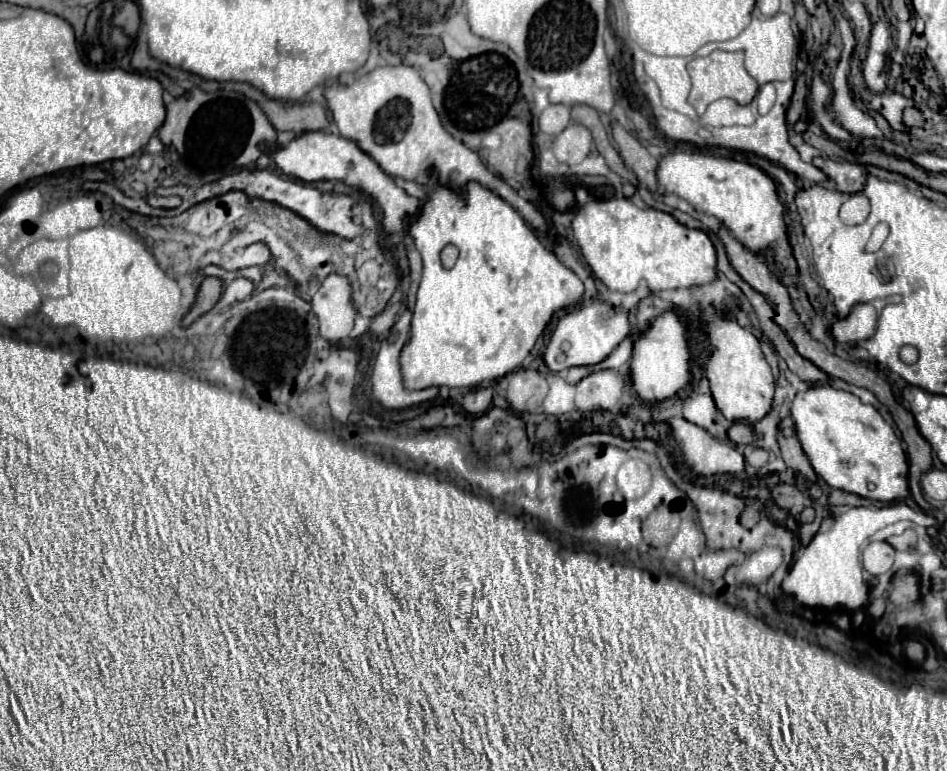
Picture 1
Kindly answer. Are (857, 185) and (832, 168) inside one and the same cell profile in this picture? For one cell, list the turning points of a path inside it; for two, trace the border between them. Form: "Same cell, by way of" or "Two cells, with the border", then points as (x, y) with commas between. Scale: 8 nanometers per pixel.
Same cell, by way of (848, 186)

